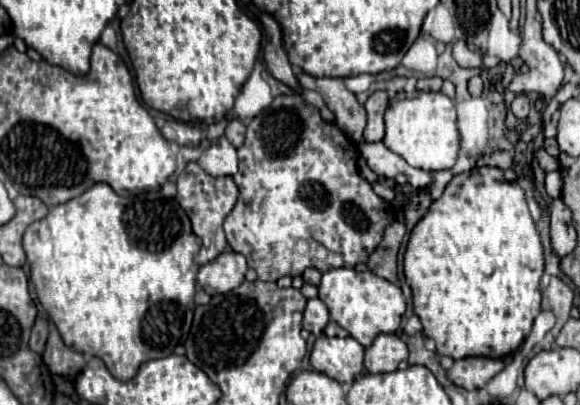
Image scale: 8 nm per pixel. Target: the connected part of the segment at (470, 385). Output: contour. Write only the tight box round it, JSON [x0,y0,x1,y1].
[448,357,510,389]

